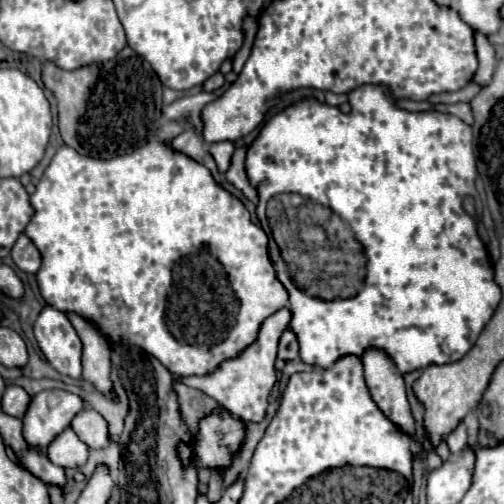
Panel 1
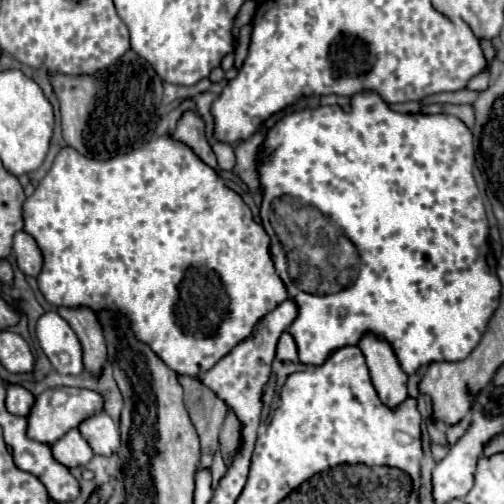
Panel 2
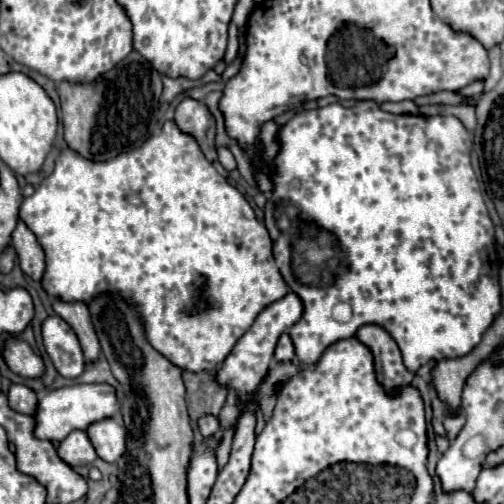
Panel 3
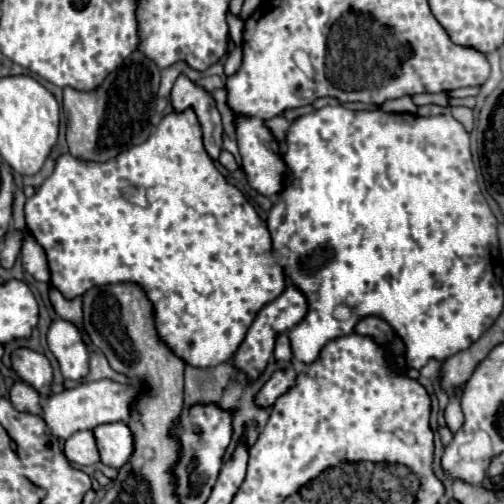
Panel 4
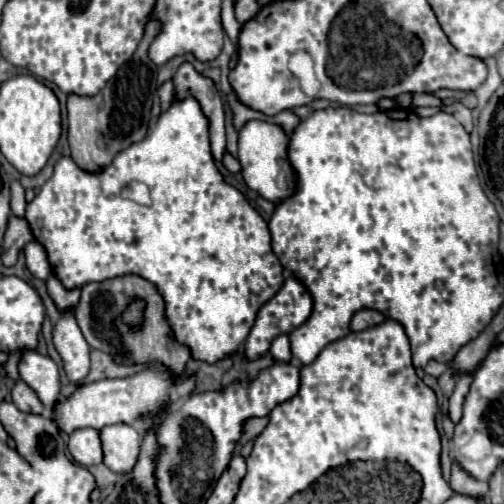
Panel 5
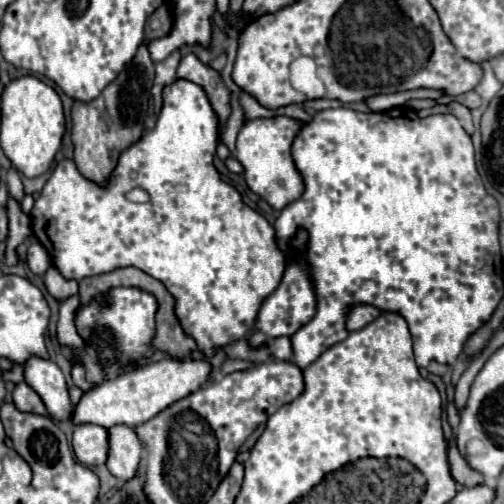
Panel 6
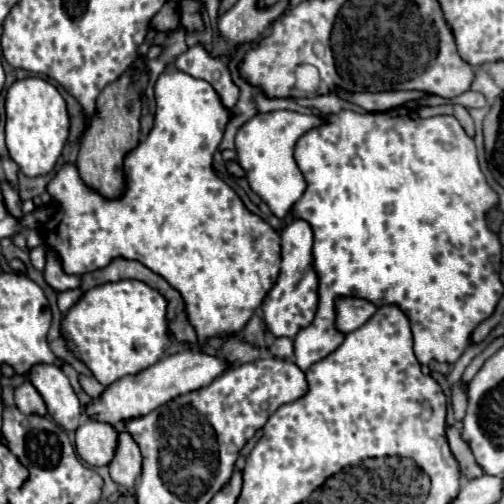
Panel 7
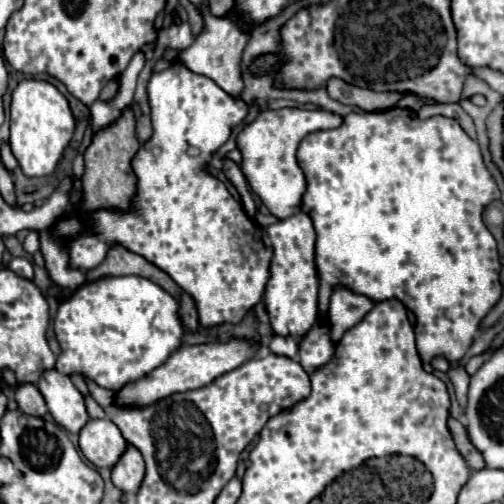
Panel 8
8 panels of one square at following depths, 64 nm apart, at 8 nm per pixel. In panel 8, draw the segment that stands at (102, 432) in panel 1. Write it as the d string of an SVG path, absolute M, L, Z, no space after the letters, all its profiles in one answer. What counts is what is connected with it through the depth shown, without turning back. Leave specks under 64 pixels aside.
M132 444L124 450L124 456L112 466L112 482L122 492L136 492L140 482L144 478L144 458L140 456L140 450Z

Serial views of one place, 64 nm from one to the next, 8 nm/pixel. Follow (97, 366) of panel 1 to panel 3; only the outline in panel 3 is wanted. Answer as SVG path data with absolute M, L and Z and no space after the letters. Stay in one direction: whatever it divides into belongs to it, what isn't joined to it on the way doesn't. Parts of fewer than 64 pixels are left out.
M54 300L52 302L54 306L54 312L66 320L72 330L76 332L78 340L80 340L80 346L82 346L82 352L84 352L84 360L86 364L94 364L102 352L100 348L100 340L96 340L96 330L92 328L92 320L90 320L90 312L88 312L88 306L84 302L62 302L62 300Z

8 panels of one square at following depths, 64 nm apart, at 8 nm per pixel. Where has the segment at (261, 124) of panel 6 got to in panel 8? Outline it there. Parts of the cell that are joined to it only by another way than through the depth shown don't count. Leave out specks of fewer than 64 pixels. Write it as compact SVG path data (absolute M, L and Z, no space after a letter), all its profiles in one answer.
M282 108L260 112L254 122L244 126L236 138L236 146L242 152L242 172L250 188L260 196L266 208L280 220L296 214L300 210L302 194L306 192L306 178L296 162L296 148L300 140L316 130L336 128L342 122L340 116L324 110L298 110Z

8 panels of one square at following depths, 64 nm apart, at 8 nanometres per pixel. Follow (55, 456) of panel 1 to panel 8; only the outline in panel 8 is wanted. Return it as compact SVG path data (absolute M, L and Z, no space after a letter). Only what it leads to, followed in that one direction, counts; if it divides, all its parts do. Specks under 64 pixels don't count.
M88 420L88 424L80 430L78 446L88 462L102 468L112 468L120 454L126 448L126 440L112 420Z

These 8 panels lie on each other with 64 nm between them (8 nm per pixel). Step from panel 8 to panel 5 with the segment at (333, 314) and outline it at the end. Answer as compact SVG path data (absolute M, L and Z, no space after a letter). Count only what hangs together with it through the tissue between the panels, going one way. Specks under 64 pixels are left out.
M360 310L360 312L354 314L354 318L350 322L350 328L352 328L352 332L362 332L366 328L382 324L384 320L386 318L380 312L376 312L376 310Z

